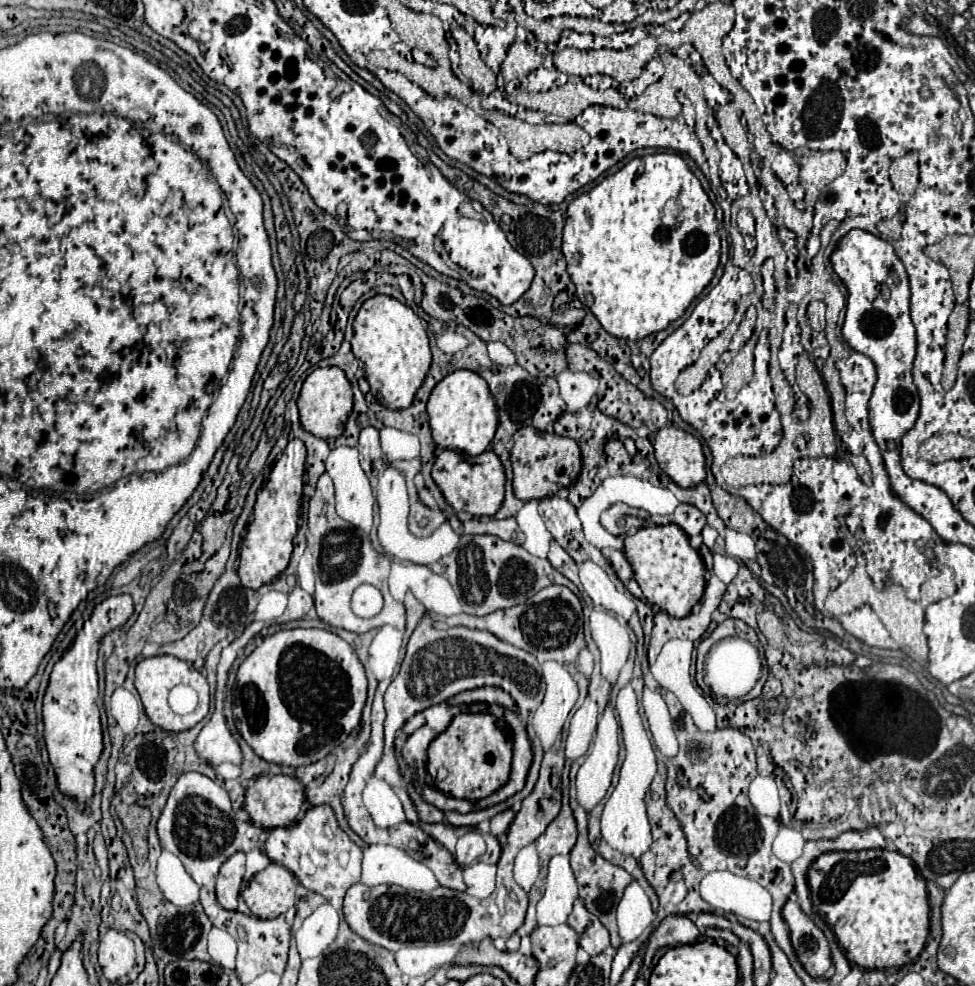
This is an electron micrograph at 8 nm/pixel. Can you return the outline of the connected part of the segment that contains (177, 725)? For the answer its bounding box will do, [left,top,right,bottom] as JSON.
[136,655,210,731]

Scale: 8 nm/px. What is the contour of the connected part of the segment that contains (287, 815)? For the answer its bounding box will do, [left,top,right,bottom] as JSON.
[244,775,304,829]

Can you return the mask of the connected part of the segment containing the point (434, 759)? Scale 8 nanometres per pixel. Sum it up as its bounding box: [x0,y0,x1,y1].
[428,713,512,801]

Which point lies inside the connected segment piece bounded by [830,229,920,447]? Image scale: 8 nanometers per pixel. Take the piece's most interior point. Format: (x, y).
(880, 328)

